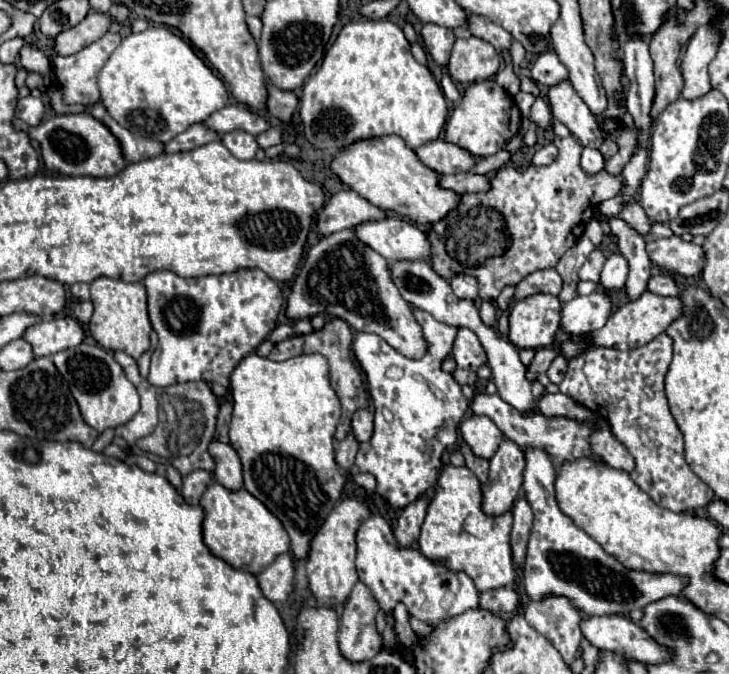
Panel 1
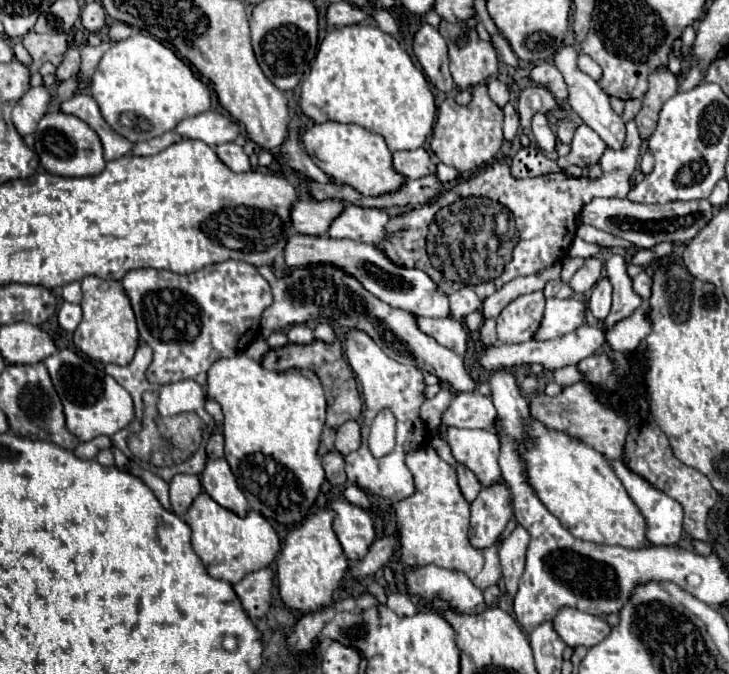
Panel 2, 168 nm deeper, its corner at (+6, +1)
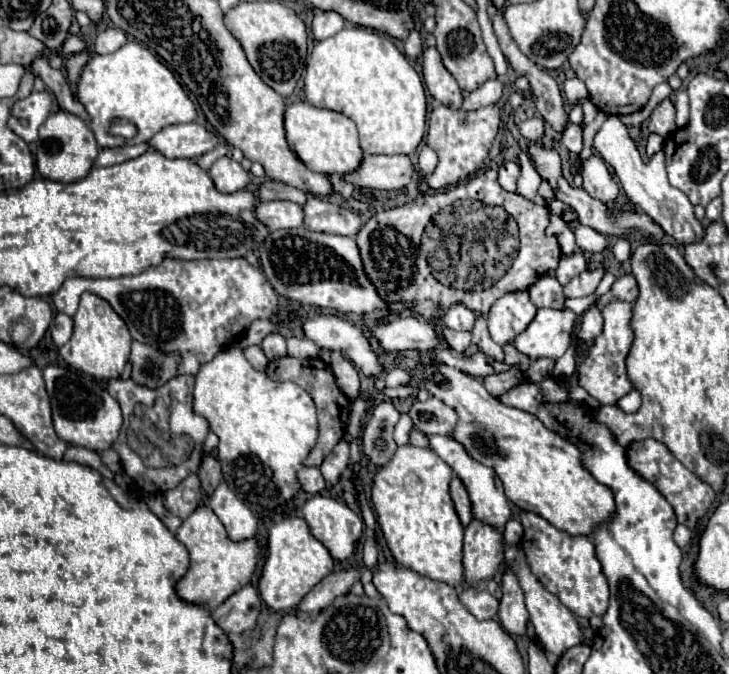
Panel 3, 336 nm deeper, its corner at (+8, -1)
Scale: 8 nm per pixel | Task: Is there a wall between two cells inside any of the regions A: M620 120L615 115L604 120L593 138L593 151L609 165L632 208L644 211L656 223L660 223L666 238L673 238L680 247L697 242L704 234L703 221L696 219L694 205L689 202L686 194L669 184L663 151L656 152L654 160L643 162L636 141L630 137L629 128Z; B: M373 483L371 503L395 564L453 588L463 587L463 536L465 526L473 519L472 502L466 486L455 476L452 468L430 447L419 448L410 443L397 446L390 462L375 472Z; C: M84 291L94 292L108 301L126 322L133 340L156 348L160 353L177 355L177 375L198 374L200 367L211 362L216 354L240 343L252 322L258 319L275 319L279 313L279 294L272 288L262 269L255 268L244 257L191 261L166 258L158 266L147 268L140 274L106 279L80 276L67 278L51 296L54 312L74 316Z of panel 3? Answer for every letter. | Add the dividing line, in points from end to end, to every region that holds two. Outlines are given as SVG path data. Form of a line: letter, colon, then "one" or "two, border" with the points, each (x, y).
A: one
B: two, border (454, 474), (449, 481), (448, 488), (455, 512), (464, 526)
C: one

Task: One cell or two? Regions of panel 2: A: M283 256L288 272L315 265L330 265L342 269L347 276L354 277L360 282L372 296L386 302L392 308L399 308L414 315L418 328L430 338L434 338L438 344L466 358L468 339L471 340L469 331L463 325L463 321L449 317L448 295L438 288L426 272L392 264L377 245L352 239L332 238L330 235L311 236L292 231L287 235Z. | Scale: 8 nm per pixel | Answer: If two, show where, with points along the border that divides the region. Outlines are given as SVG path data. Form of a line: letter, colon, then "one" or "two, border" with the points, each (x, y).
A: two, border (415, 316), (432, 317), (448, 317)

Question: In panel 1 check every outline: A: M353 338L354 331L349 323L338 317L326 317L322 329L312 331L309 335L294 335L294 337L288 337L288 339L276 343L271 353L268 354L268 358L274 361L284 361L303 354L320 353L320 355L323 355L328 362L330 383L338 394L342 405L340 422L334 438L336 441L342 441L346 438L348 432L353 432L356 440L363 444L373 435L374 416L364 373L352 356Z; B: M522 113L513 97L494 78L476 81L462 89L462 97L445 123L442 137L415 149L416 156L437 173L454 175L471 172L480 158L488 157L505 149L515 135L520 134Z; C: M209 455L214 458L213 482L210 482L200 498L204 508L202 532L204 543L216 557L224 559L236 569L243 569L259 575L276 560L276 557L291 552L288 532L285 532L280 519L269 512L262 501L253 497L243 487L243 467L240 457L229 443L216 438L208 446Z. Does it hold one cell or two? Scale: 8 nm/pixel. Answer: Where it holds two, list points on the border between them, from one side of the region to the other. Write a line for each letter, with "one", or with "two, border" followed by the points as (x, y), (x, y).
A: two, border (371, 407), (358, 408), (353, 413), (350, 421), (351, 431)
B: two, border (442, 136), (466, 148), (479, 158)
C: two, border (213, 480), (233, 491), (242, 487)

